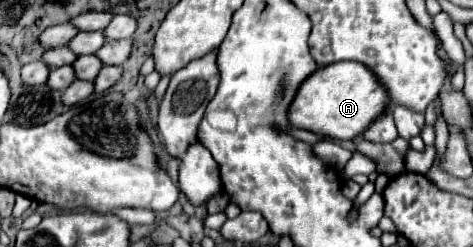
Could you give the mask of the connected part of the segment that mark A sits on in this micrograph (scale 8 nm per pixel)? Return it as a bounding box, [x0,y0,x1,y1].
[288,63,390,139]

